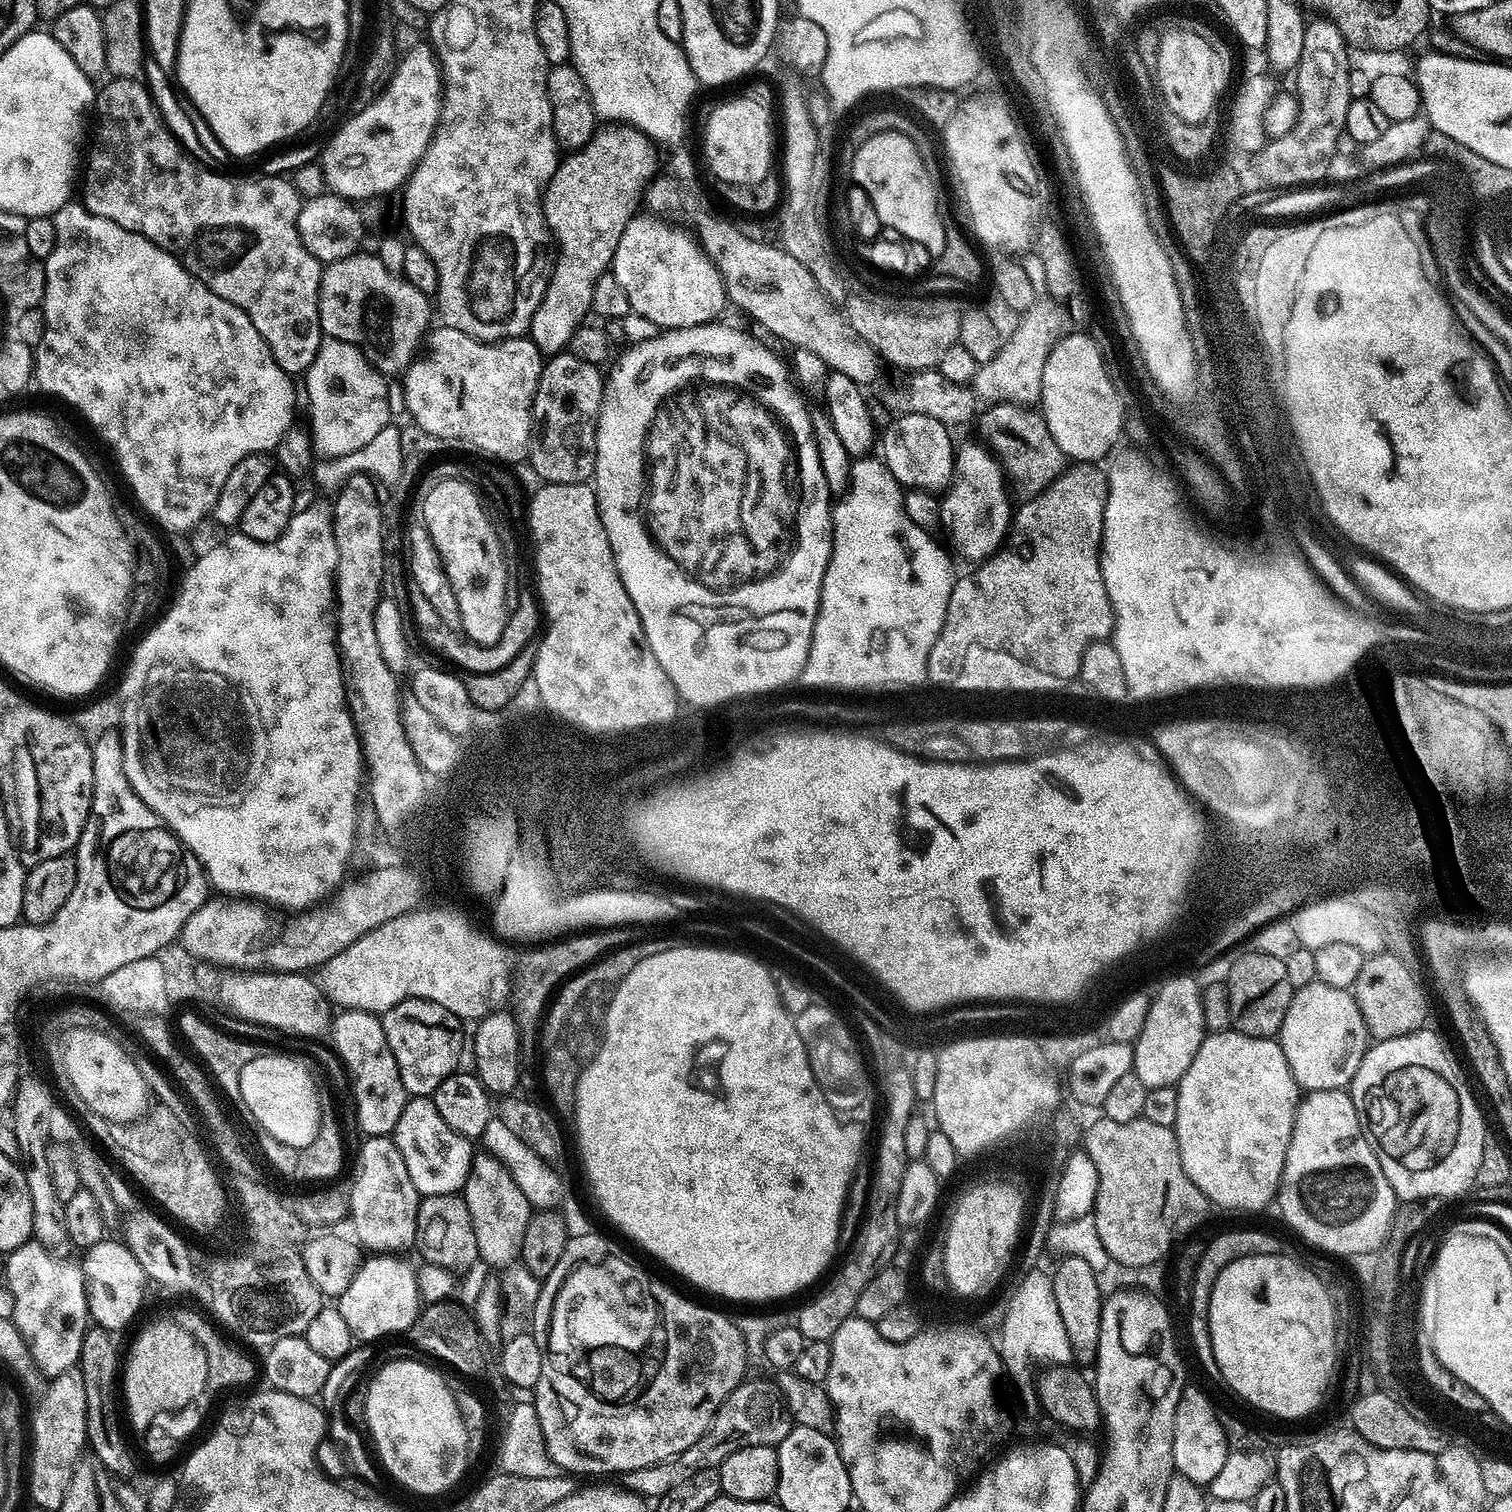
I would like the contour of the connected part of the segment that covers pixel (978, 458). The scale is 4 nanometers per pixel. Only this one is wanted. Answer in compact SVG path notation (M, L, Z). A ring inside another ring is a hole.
M964 444L955 449L956 470L947 491L940 500L940 523L948 531L952 544L968 560L983 562L1002 547L1012 523L1013 505L1008 505L1009 491L1003 469L993 458L988 458L976 445Z

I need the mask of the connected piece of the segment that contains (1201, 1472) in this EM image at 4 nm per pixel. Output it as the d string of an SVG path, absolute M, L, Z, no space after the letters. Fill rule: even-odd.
M1184 1387L1178 1410L1174 1414L1174 1469L1196 1485L1211 1485L1218 1470L1222 1470L1222 1465L1226 1463L1230 1449L1220 1418L1221 1413L1216 1412L1211 1398L1202 1389Z

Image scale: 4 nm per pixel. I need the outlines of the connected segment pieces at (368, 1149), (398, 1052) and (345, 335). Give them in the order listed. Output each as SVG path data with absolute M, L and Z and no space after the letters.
M369 1136L363 1142L365 1144L360 1148L360 1157L356 1160L356 1185L353 1188L351 1186L347 1197L350 1223L356 1231L355 1239L372 1254L404 1254L407 1248L417 1247L418 1206L422 1199L420 1191L414 1186L410 1170L406 1170L406 1162L392 1136Z
M410 998L409 1000L403 1000L402 1002L395 1004L390 1011L383 1013L382 1019L384 1022L384 1029L386 1030L386 1042L390 1042L390 1050L394 1054L394 1062L398 1062L398 1070L402 1074L402 1086L406 1086L409 1097L431 1097L433 1093L442 1086L444 1080L461 1067L459 1066L460 1055L462 1055L463 1052L465 1055L466 1052L466 1032L464 1036L463 1030L460 1029L460 1027L462 1027L460 1017L450 1014L450 1010L446 1010L446 1006L438 1006L438 1002L430 1002L429 1000L423 1000L422 998Z
M361 250L355 256L347 256L327 265L320 274L320 297L318 298L318 314L320 315L320 331L324 336L333 336L342 342L369 346L368 359L380 373L389 378L399 377L416 358L418 349L429 331L428 319L434 316L429 297L422 294L406 279L392 278L389 271L382 266L376 254L367 256Z

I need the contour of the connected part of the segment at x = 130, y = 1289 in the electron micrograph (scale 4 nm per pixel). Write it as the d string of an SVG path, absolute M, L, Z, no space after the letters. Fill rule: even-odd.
M105 1238L83 1253L84 1292L88 1295L88 1315L93 1325L119 1334L140 1312L146 1277L138 1258L130 1254L123 1239Z

